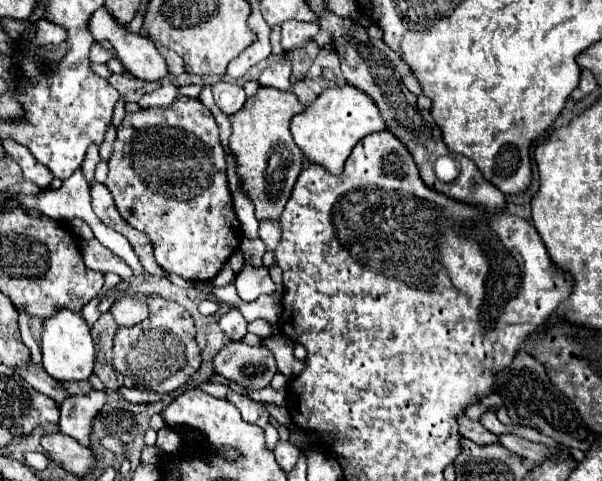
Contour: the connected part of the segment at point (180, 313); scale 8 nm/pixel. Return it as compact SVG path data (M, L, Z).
M151 298L147 320L139 322L135 326L117 330L115 340L113 340L115 370L159 394L185 386L191 380L191 376L199 370L199 364L201 364L201 354L199 354L201 350L185 350L187 342L183 342L183 340L195 338L195 326L193 326L193 336L189 332L183 332L183 326L189 324L187 314L189 312L183 306L179 306L171 300Z

